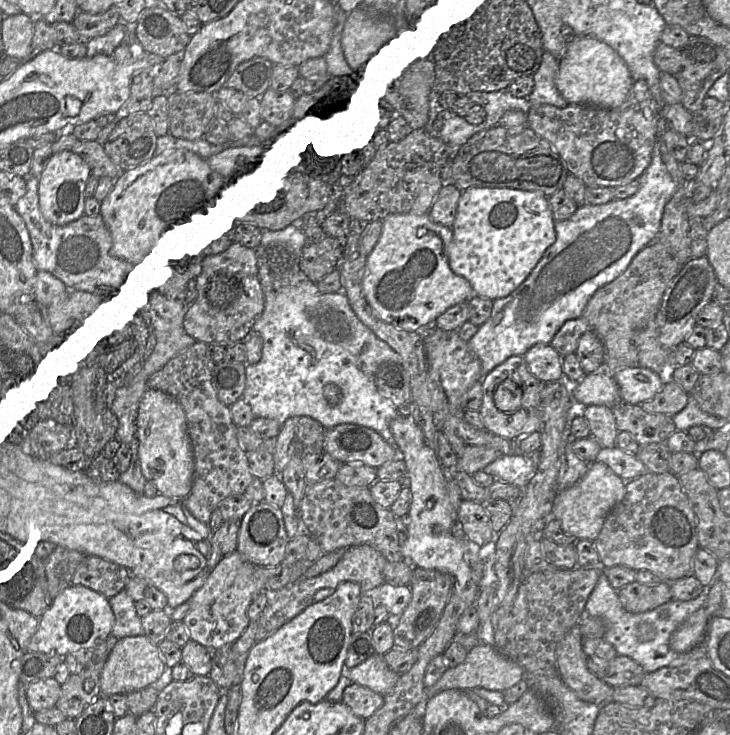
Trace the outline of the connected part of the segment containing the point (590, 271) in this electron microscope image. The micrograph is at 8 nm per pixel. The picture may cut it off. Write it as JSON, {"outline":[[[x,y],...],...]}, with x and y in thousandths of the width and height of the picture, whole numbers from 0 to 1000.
{"outline":[[[908,185],[899,189],[892,220],[877,239],[875,257],[868,265],[823,279],[801,278],[778,298],[760,301],[762,328],[749,337],[725,376],[700,400],[675,410],[671,431],[641,463],[659,494],[662,512],[703,483],[718,484],[736,467],[753,468],[775,437],[797,430],[805,410],[819,393],[848,377],[870,348],[900,324],[911,279],[926,260],[926,252],[905,215]]]}

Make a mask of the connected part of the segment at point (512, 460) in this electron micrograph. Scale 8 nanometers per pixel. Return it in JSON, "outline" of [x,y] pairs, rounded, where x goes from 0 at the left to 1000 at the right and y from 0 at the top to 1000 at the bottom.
{"outline":[[[707,616],[703,619],[685,619],[662,641],[674,646],[679,653],[708,661],[718,669],[734,638],[736,633],[726,620]]]}

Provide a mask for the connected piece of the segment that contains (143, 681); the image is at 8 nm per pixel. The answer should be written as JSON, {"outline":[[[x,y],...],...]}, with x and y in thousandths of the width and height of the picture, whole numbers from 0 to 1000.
{"outline":[[[200,864],[163,868],[137,914],[137,944],[149,947],[199,936],[216,927],[227,910],[218,879]]]}

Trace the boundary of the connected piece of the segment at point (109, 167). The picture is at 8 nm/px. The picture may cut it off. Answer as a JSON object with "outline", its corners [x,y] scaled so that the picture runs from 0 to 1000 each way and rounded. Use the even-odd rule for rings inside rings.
{"outline":[[[107,192],[99,201],[99,207],[108,211],[122,226],[125,241],[149,241],[160,244],[166,233],[145,210],[141,197],[130,192]]]}

